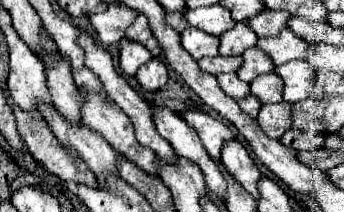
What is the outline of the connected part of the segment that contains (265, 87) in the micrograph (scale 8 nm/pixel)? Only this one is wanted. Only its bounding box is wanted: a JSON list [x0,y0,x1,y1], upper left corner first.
[251,72,283,104]

